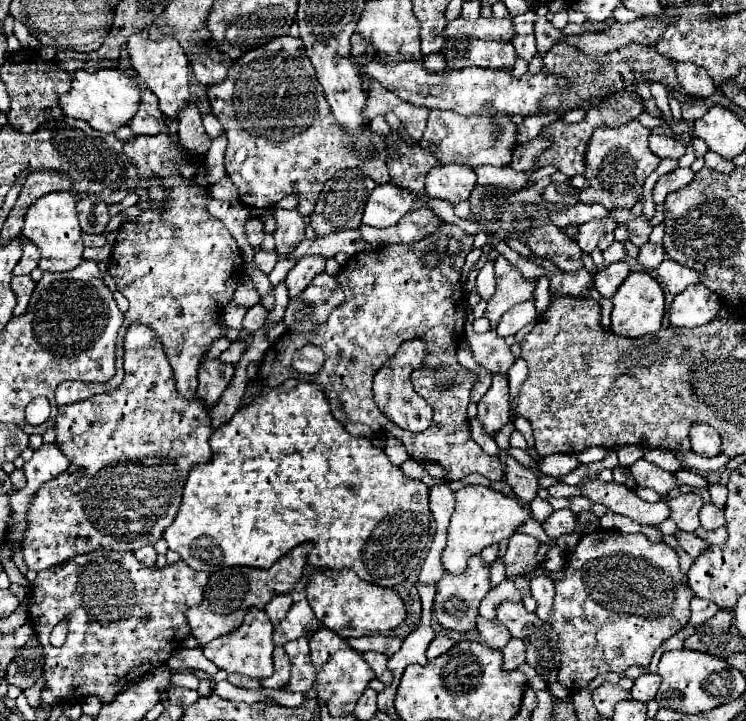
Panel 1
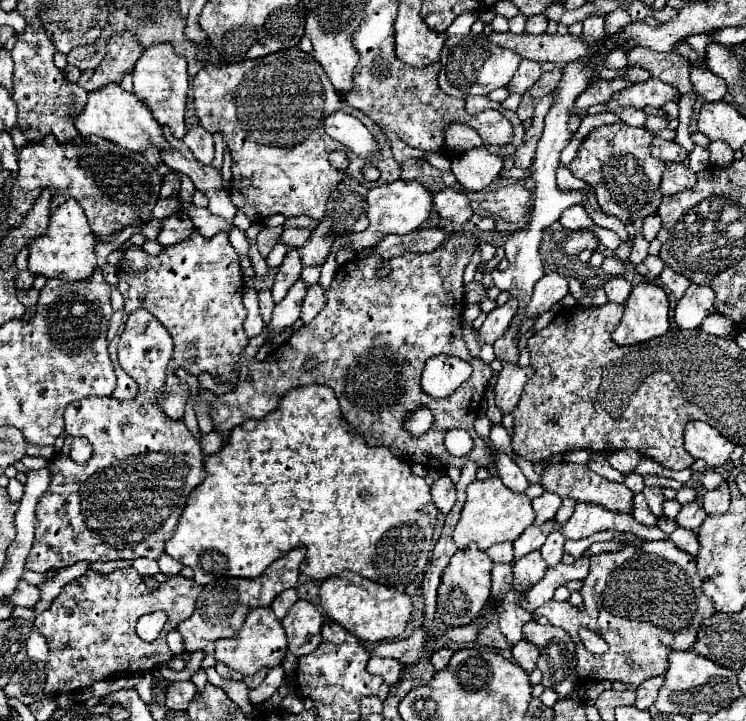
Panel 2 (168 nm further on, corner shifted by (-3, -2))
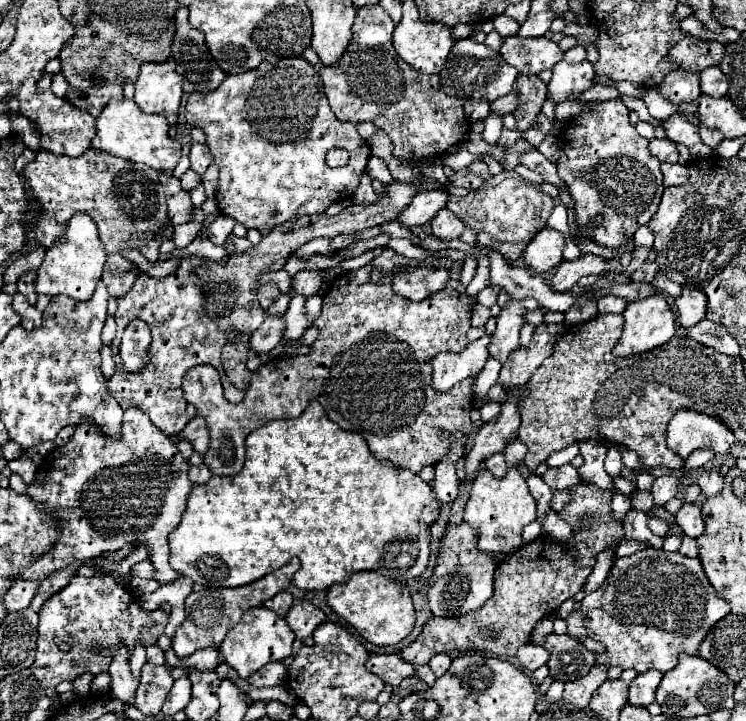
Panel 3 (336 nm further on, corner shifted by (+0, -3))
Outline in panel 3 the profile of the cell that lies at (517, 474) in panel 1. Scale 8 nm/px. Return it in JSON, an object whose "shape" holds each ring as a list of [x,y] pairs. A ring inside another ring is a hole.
{"shape":[[[494,454],[494,456],[488,456],[484,460],[484,466],[496,476],[496,478],[502,478],[506,474],[506,462],[504,462],[504,454]]]}

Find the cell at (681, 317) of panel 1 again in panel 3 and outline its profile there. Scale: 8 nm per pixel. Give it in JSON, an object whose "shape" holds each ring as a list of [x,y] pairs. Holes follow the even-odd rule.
{"shape":[[[686,286],[682,296],[676,298],[678,320],[684,328],[692,328],[706,316],[706,296],[702,290]]]}

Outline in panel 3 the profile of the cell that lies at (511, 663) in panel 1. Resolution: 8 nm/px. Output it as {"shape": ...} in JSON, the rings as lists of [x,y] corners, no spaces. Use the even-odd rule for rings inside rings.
{"shape":[[[526,644],[526,646],[522,646],[522,648],[518,650],[516,658],[518,658],[518,662],[520,662],[520,666],[522,666],[524,670],[534,672],[536,668],[540,668],[540,666],[544,666],[544,664],[548,662],[550,652],[546,652],[546,648],[542,648],[542,646]]]}

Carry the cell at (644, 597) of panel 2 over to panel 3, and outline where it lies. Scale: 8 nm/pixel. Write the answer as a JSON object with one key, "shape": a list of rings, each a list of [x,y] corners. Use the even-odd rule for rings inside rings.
{"shape":[[[644,548],[628,558],[616,558],[606,582],[596,592],[588,594],[580,612],[572,612],[566,622],[568,634],[572,638],[580,640],[588,636],[606,646],[608,652],[598,654],[596,664],[620,666],[622,670],[634,668],[636,672],[646,672],[652,668],[668,672],[678,664],[678,656],[682,652],[696,656],[700,642],[706,638],[706,632],[710,632],[710,628],[726,614],[730,614],[730,604],[714,592],[698,558],[686,558],[680,552]]]}

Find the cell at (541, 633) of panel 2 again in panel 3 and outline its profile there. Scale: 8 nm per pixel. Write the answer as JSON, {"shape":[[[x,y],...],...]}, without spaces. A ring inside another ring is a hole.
{"shape":[[[550,634],[544,642],[544,648],[550,652],[550,674],[560,682],[578,680],[586,676],[596,664],[596,654],[588,652],[580,640],[574,640],[568,634]]]}

